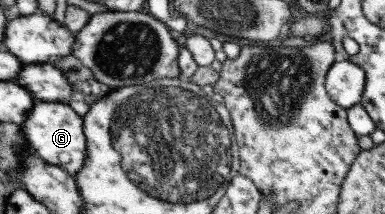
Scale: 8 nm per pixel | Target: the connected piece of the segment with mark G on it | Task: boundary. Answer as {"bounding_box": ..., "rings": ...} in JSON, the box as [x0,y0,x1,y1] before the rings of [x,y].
{"bounding_box":[22,102,85,176],"rings":[[[61,102],[33,103],[22,122],[22,135],[34,154],[49,165],[57,166],[72,176],[81,168],[85,158],[85,137],[81,117]]]}

